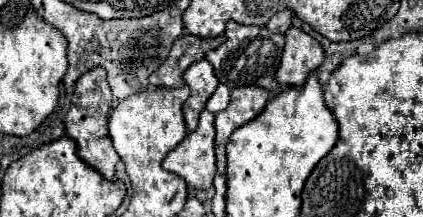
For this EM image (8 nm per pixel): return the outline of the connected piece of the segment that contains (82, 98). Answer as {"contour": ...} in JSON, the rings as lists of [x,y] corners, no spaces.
{"contour":[[[101,66],[85,72],[77,84],[75,84],[75,94],[71,100],[71,108],[63,120],[65,124],[65,134],[77,144],[77,156],[87,162],[91,168],[95,168],[101,176],[107,180],[115,178],[115,166],[119,162],[119,154],[115,152],[109,132],[107,132],[107,116],[111,110],[111,90],[105,80],[105,70]]]}

